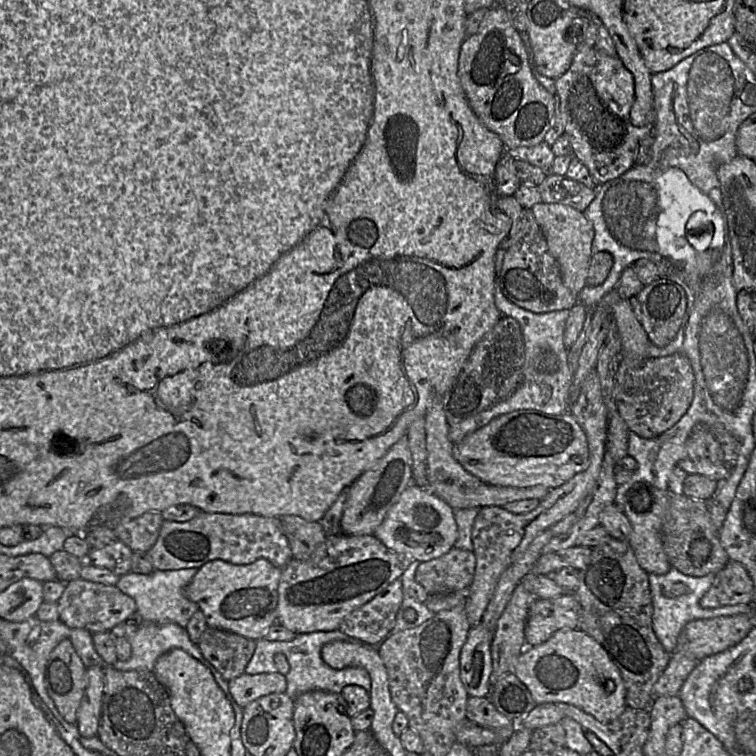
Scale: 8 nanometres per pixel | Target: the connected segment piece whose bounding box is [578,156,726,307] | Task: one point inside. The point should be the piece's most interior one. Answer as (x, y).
(636, 215)

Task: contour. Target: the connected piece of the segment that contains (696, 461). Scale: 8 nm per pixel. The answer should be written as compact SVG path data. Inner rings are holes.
M707 426L693 428L685 444L685 456L678 467L690 474L698 474L724 481L733 471L737 456L726 444L721 444Z

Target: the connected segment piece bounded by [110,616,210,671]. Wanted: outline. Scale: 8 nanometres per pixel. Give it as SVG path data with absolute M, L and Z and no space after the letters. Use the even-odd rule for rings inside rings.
M131 617L127 621L122 622L115 626L110 631L112 635L116 638L126 638L132 648L131 657L127 661L116 661L112 666L120 671L130 671L130 670L144 670L153 671L156 661L163 654L167 653L172 649L181 649L196 660L201 662L206 667L210 667L210 664L204 659L201 654L198 644L193 642L182 626L175 623L152 623L152 622L141 622L138 618Z

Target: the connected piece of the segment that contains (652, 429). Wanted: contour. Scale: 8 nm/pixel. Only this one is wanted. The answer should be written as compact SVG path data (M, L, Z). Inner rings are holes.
M682 353L642 362L621 359L615 377L614 398L629 431L643 438L655 438L675 425L691 405L694 381L690 360Z

